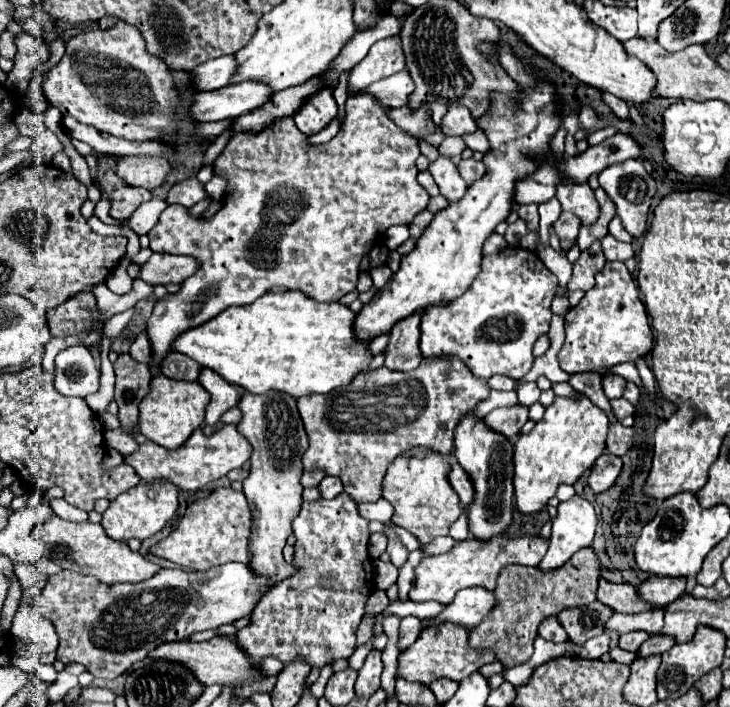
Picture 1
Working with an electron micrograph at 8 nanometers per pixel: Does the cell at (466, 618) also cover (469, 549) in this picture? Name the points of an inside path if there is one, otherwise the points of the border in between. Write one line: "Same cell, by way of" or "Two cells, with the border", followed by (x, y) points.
Two cells, with the border (445, 607), (449, 606), (454, 601), (456, 594), (460, 590), (466, 588), (480, 587), (485, 588), (486, 590), (493, 591)

